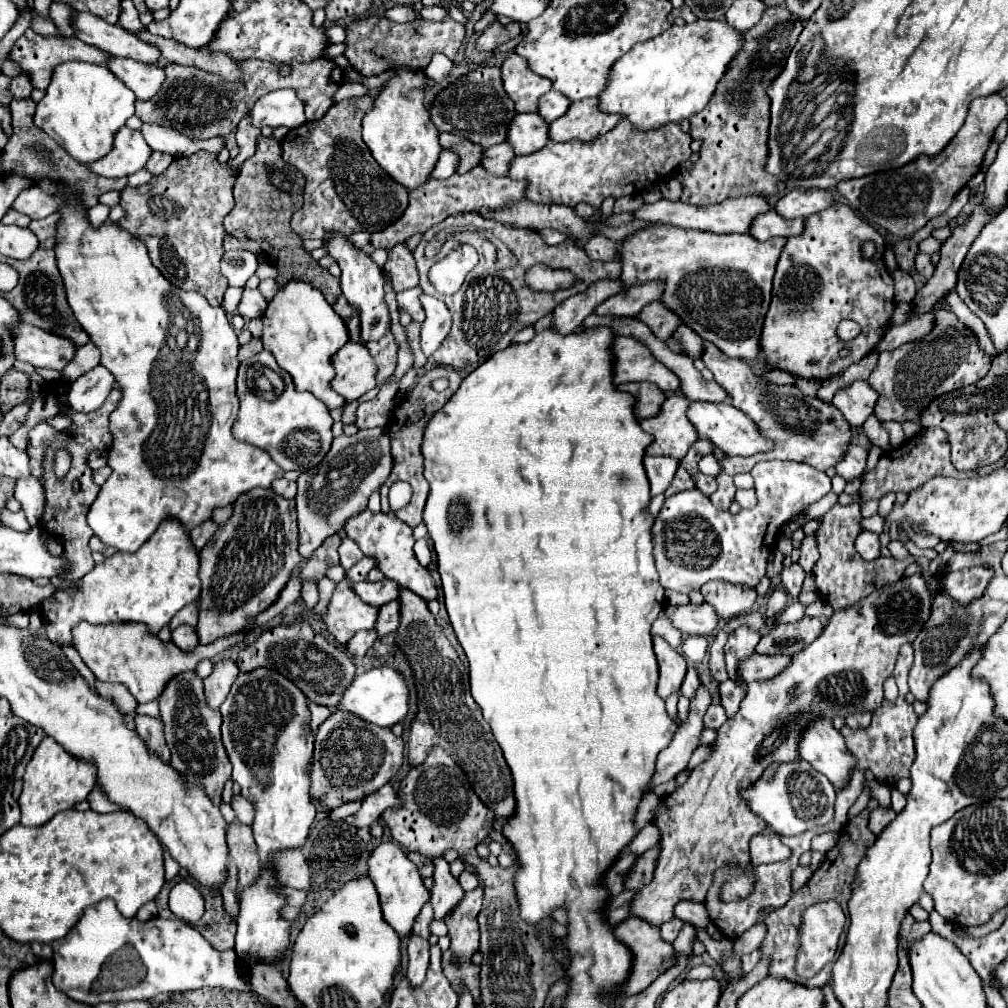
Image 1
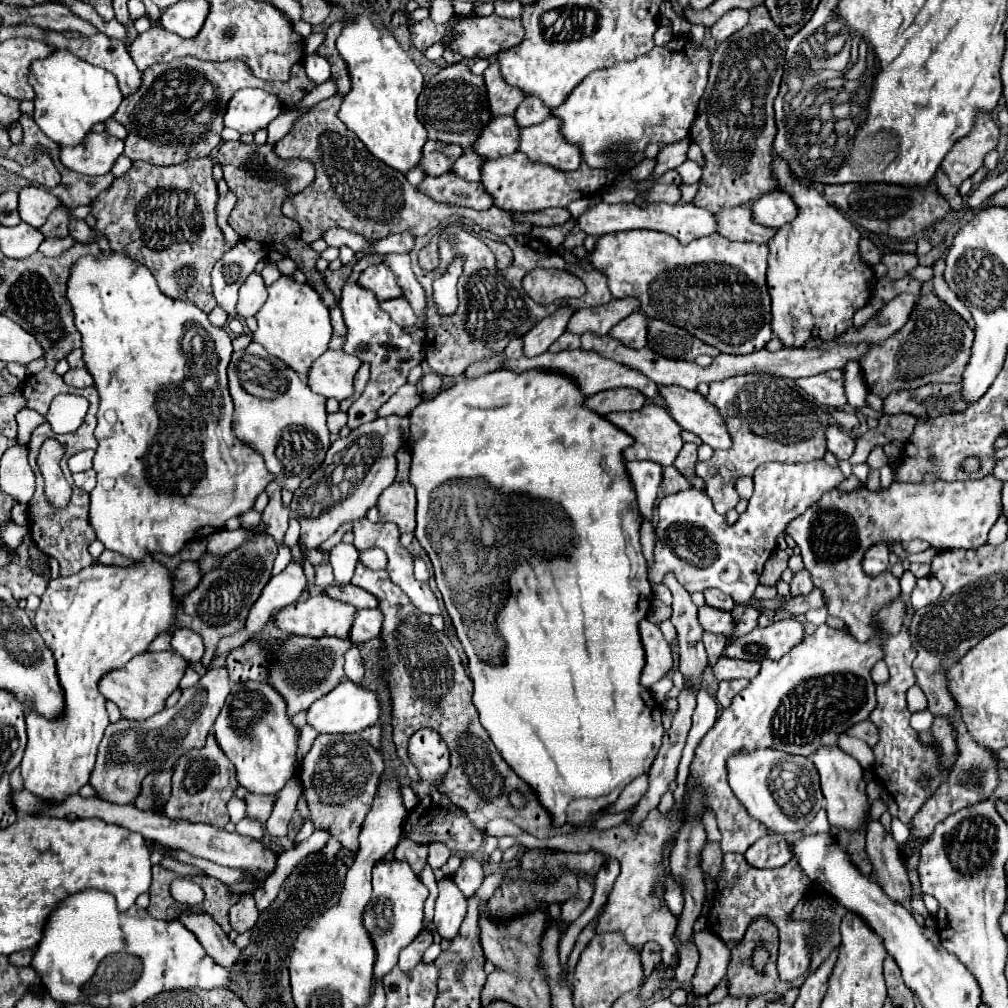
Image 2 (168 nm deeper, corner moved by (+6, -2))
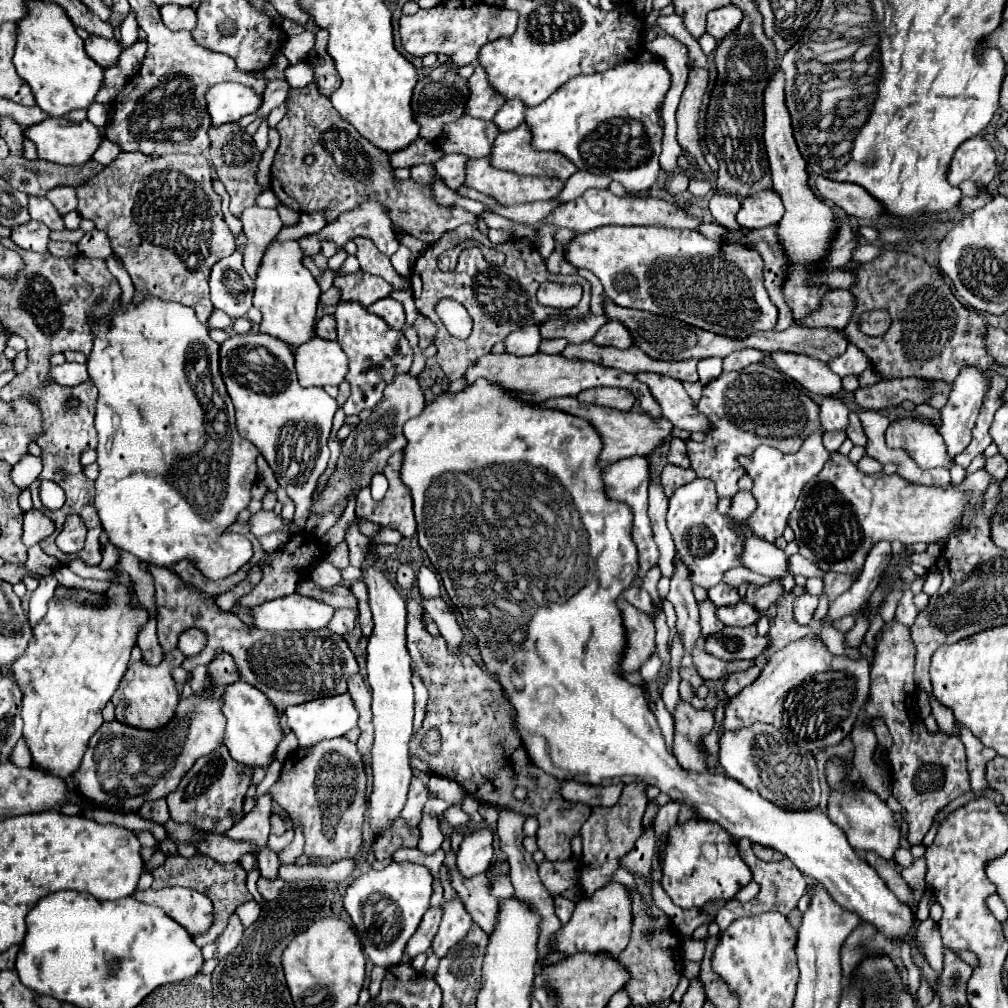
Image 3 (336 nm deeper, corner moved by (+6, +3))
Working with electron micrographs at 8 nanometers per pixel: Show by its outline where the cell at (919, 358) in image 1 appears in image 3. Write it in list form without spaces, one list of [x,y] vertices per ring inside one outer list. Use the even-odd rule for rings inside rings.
[[[882,248],[880,256],[872,262],[854,268],[854,286],[850,294],[854,296],[854,314],[844,330],[848,332],[848,340],[872,360],[872,366],[884,380],[916,376],[954,382],[964,366],[986,370],[994,364],[984,344],[986,318],[962,306],[944,276],[922,258]],[[876,308],[890,312],[892,326],[884,336],[872,338],[858,328],[858,320],[860,314]]]

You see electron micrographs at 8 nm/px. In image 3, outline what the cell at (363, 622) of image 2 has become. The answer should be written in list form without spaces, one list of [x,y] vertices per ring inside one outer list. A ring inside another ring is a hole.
[[[344,608],[344,610],[336,610],[334,612],[332,620],[328,622],[328,630],[342,636],[346,630],[352,630],[354,624],[356,624],[356,612]]]

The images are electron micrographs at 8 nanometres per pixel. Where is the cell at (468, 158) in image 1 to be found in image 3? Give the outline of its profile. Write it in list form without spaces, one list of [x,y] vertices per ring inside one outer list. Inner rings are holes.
[[[418,138],[406,148],[402,148],[400,152],[392,152],[388,156],[390,156],[392,168],[410,168],[416,164],[434,164],[440,158],[440,152],[432,148],[432,142]]]

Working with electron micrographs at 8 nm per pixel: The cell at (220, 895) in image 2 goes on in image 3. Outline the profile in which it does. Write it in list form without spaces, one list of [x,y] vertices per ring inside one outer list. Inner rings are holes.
[[[194,854],[190,858],[174,856],[174,858],[166,858],[164,866],[152,870],[152,874],[154,874],[152,890],[160,890],[160,888],[166,888],[166,886],[186,886],[186,888],[192,888],[192,890],[206,894],[212,900],[212,904],[214,904],[212,926],[204,934],[192,936],[192,940],[196,944],[200,944],[200,948],[206,946],[206,944],[212,944],[216,940],[216,936],[220,936],[220,932],[224,932],[224,928],[226,928],[226,924],[228,924],[230,916],[234,914],[238,904],[252,900],[252,894],[246,888],[246,872],[238,862],[220,864],[220,862],[216,862],[216,860],[212,860],[210,856],[204,856],[204,854]]]

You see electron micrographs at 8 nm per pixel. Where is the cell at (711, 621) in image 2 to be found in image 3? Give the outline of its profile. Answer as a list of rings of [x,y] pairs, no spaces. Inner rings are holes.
[[[738,602],[736,606],[728,606],[728,608],[718,608],[716,614],[726,626],[744,626],[744,628],[756,624],[762,618],[760,610],[744,602]]]

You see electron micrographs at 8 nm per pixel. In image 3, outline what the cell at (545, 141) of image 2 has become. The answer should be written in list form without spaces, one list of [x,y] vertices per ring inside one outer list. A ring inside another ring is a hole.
[[[526,124],[518,126],[512,132],[502,132],[492,144],[490,164],[498,170],[508,170],[520,176],[546,176],[566,182],[574,172],[576,166],[560,156],[558,152],[536,152],[530,148],[530,132]]]

